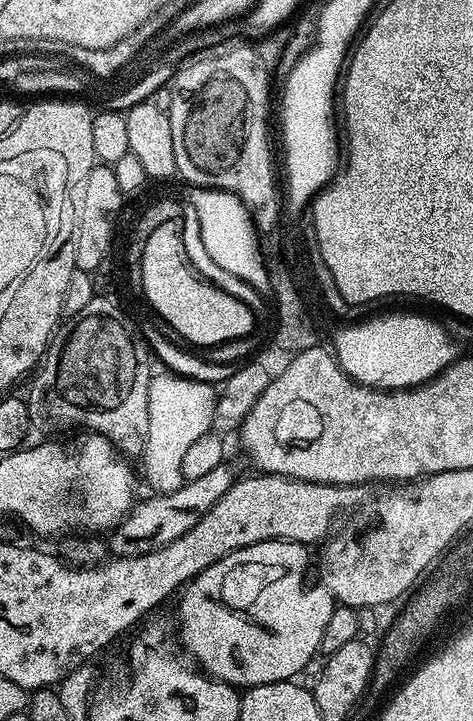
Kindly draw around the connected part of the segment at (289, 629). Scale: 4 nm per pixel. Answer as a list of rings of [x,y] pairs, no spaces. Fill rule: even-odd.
[[[267,540],[258,542],[254,546],[246,546],[237,552],[231,552],[229,556],[223,556],[218,562],[214,562],[208,568],[204,568],[184,585],[180,596],[180,640],[188,647],[187,655],[198,665],[199,671],[209,675],[214,680],[221,680],[224,684],[231,684],[240,690],[247,690],[259,684],[270,682],[282,682],[292,680],[315,656],[320,652],[322,634],[326,634],[326,626],[330,622],[334,611],[334,597],[327,588],[317,586],[311,588],[304,584],[304,575],[308,572],[309,549],[303,544],[296,544],[293,540]]]

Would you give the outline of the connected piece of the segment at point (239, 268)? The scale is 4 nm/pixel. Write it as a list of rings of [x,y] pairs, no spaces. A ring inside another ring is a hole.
[[[188,188],[192,193],[192,204],[196,204],[196,212],[200,212],[200,224],[204,224],[204,241],[206,251],[214,262],[230,271],[243,282],[249,283],[261,294],[271,293],[271,282],[264,265],[263,254],[260,252],[259,238],[256,236],[256,225],[248,207],[234,194],[222,192],[219,188]]]

